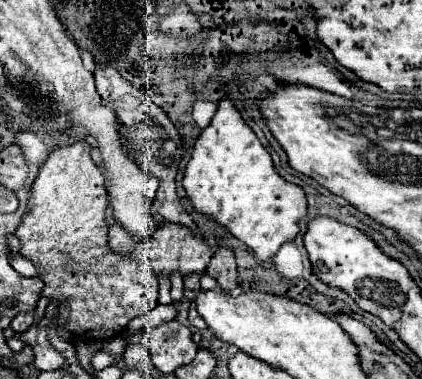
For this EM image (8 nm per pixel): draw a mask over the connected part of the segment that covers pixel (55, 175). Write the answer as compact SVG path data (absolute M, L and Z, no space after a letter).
M78 139L70 145L56 145L48 153L46 161L40 165L38 177L32 183L28 209L20 229L16 229L16 237L22 243L22 255L34 263L44 281L44 297L58 299L68 305L72 315L68 317L64 329L76 335L102 329L102 341L106 341L116 337L114 333L120 335L130 319L140 317L158 305L158 281L156 275L154 281L140 275L128 275L128 265L120 263L120 255L108 247L106 179L90 159L90 151L92 147L84 139Z

